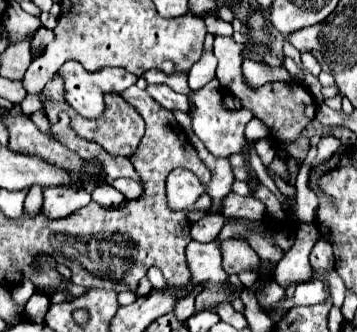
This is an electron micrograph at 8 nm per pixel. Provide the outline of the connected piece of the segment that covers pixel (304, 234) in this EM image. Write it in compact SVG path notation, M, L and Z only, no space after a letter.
M303 224L297 230L297 240L293 248L279 260L275 266L273 278L277 284L287 288L291 282L301 282L309 280L313 276L311 264L309 264L309 254L319 238L319 228L315 224Z

